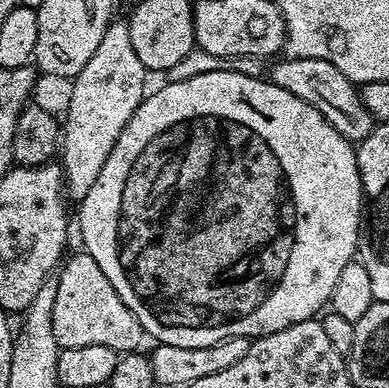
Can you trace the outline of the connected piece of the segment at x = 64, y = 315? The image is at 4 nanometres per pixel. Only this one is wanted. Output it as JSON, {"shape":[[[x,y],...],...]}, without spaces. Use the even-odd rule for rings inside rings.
{"shape":[[[77,251],[70,257],[63,262],[58,295],[54,298],[53,331],[59,348],[97,345],[110,347],[118,355],[139,350],[140,340],[146,337],[144,329],[130,307],[122,303],[118,291],[110,287],[110,279],[102,275],[102,267],[98,267],[90,254],[83,251]]]}

